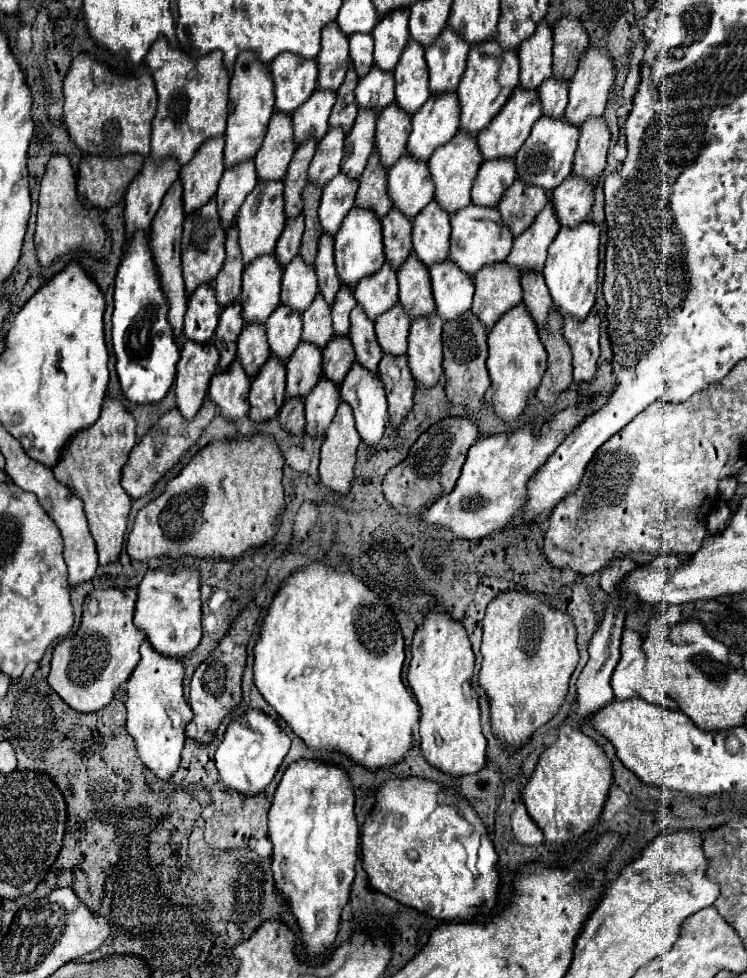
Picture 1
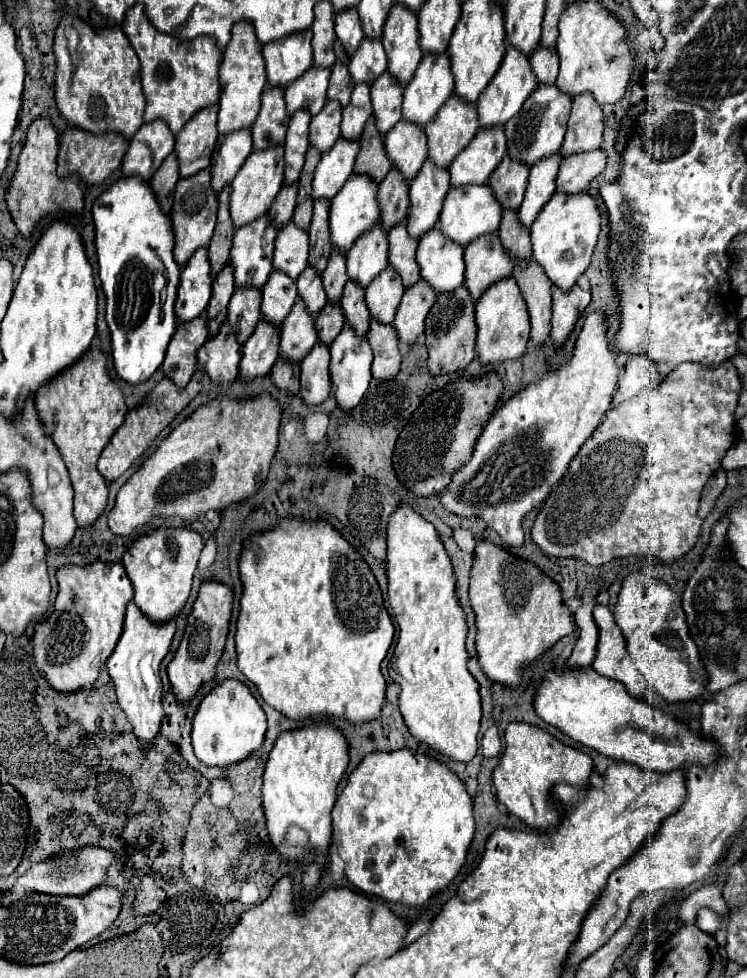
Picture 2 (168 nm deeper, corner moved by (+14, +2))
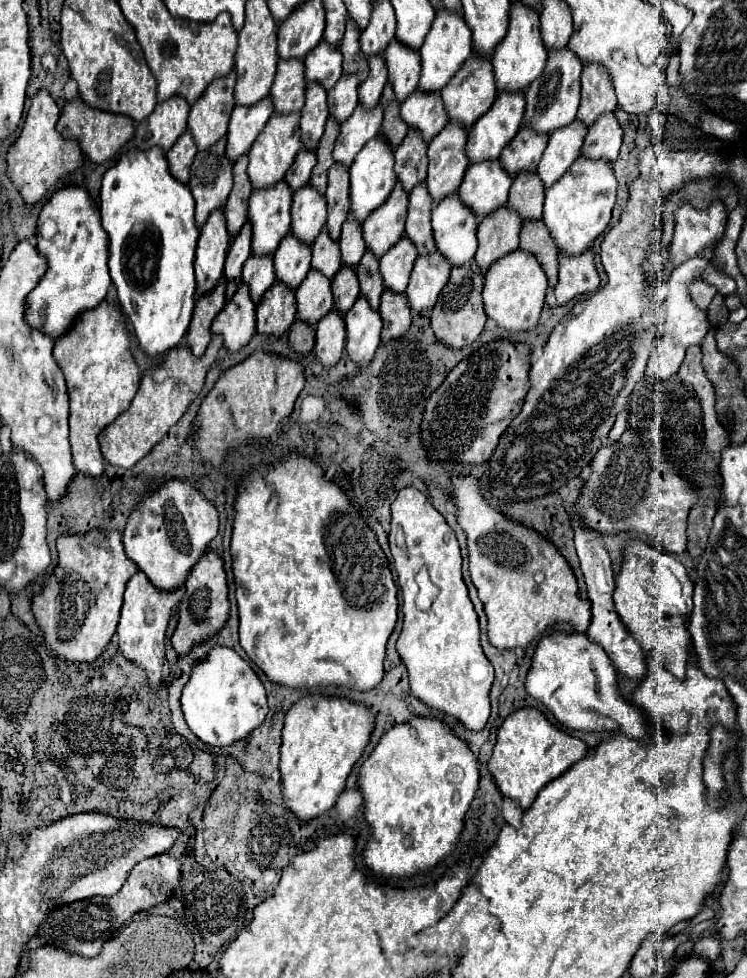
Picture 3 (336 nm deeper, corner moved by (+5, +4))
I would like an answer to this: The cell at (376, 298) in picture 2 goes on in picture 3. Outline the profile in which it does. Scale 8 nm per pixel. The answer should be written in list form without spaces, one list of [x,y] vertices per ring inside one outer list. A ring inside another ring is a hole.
[[[403,235],[389,249],[389,253],[385,253],[383,259],[379,259],[385,287],[389,287],[393,291],[405,291],[415,259],[417,259],[415,245],[411,245],[411,241],[407,241],[407,237]]]

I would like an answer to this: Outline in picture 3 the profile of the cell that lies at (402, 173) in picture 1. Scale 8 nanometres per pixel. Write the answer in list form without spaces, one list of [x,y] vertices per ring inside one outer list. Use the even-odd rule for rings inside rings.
[[[415,89],[411,97],[401,103],[401,117],[409,127],[419,129],[425,141],[431,141],[447,123],[447,111],[443,109],[443,101],[439,101],[439,93],[419,93],[419,89]]]

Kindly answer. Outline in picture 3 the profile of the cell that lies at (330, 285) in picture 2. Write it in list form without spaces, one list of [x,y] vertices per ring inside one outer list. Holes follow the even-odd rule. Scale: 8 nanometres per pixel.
[[[347,217],[347,221],[343,223],[341,237],[339,237],[339,245],[341,245],[341,253],[343,253],[341,263],[355,267],[365,253],[363,229],[361,229],[359,221],[351,221],[351,217]]]

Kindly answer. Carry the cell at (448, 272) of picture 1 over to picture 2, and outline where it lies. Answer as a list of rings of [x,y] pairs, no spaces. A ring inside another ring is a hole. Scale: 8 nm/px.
[[[438,227],[428,231],[416,251],[420,277],[440,293],[456,291],[464,283],[464,251],[458,243],[446,239]]]

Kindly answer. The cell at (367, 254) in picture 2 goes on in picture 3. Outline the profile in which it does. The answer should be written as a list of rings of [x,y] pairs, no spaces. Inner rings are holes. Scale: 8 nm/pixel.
[[[397,181],[395,193],[391,193],[391,197],[387,197],[387,205],[379,205],[379,209],[375,209],[375,213],[371,213],[371,217],[367,217],[367,221],[363,221],[363,239],[367,243],[367,249],[371,249],[377,257],[383,257],[387,253],[387,249],[403,237],[405,219],[407,219],[407,201],[409,201],[409,193]]]

